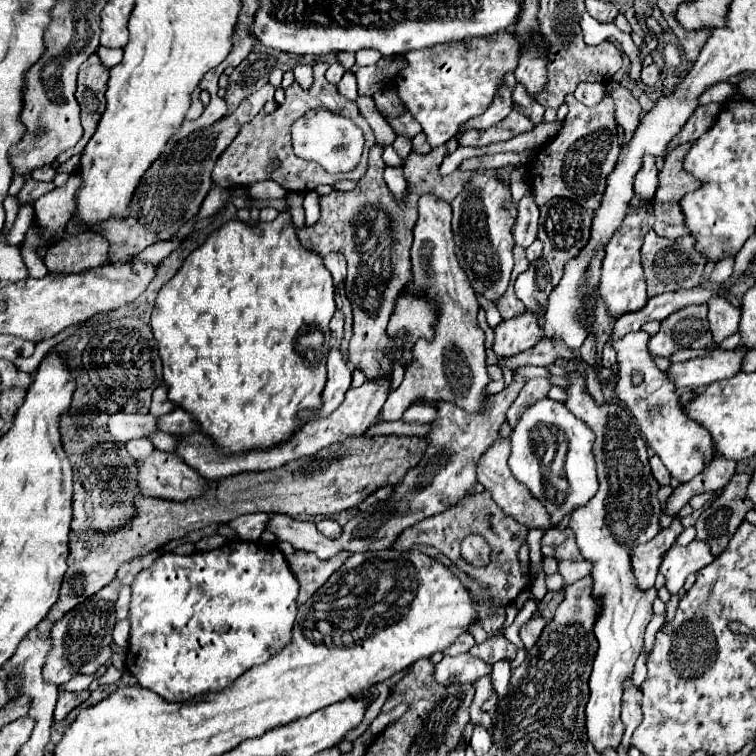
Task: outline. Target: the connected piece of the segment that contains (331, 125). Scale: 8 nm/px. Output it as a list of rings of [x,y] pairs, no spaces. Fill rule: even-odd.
[[[310,109],[292,125],[292,145],[298,157],[316,161],[330,173],[340,173],[358,165],[364,147],[364,135],[350,119],[344,119],[328,109]]]

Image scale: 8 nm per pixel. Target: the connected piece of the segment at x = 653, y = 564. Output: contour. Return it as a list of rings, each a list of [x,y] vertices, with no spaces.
[[[676,517],[670,527],[660,529],[658,537],[648,541],[646,545],[638,545],[636,549],[632,549],[630,557],[632,557],[632,567],[634,567],[640,589],[654,587],[654,579],[656,579],[656,573],[658,573],[662,555],[674,545],[674,541],[682,533],[682,529],[684,527],[682,527],[680,519]]]

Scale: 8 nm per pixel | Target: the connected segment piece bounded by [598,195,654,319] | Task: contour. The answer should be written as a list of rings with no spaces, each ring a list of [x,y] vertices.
[[[636,195],[630,201],[630,209],[626,219],[622,221],[618,233],[610,239],[610,245],[606,245],[606,257],[602,261],[602,277],[600,277],[600,297],[608,309],[610,319],[618,319],[622,313],[634,313],[642,309],[648,301],[646,297],[646,281],[640,265],[640,247],[644,235],[652,229],[654,223],[654,211],[650,201],[640,201]]]

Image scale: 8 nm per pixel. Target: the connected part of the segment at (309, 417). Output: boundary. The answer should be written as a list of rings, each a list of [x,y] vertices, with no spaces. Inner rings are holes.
[[[332,349],[330,351],[326,369],[328,369],[328,379],[326,379],[326,385],[324,385],[324,391],[322,391],[322,409],[318,413],[314,413],[310,409],[298,413],[298,421],[300,423],[310,423],[310,421],[328,417],[328,413],[334,411],[342,403],[344,393],[350,387],[352,371],[346,367],[340,349]]]

